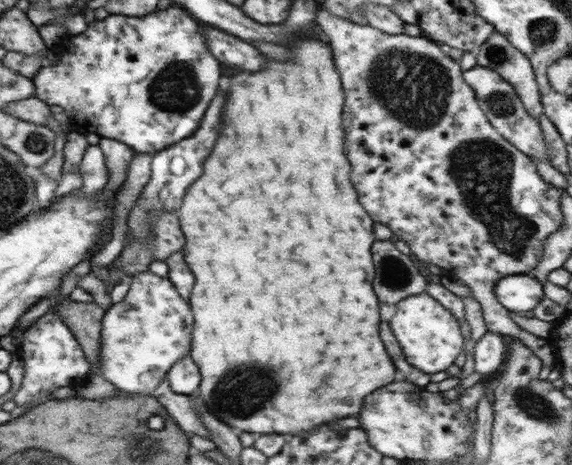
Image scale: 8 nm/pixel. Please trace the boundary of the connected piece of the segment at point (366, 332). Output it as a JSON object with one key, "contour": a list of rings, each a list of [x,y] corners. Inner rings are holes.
{"contour":[[[297,40],[291,48],[293,52],[293,60],[289,62],[269,62],[265,72],[241,72],[241,74],[235,74],[231,76],[229,80],[229,104],[225,104],[225,116],[221,118],[221,122],[225,124],[221,128],[221,136],[217,138],[217,148],[213,148],[213,156],[209,156],[209,160],[205,160],[205,172],[201,174],[201,180],[197,180],[197,184],[193,184],[189,190],[187,190],[187,196],[185,196],[185,204],[181,208],[181,224],[185,228],[185,236],[187,236],[187,246],[185,246],[185,256],[187,256],[187,262],[191,264],[191,270],[195,272],[197,276],[197,284],[195,284],[195,290],[193,290],[190,303],[193,307],[193,312],[196,316],[196,323],[192,338],[192,358],[196,361],[201,371],[201,386],[200,401],[208,409],[213,416],[219,418],[223,425],[234,429],[241,430],[241,433],[247,432],[254,434],[255,436],[265,434],[279,434],[289,436],[289,434],[301,434],[301,432],[309,432],[325,422],[331,422],[331,420],[337,420],[337,418],[345,418],[349,414],[357,414],[363,406],[363,398],[367,394],[371,394],[373,390],[389,384],[395,376],[395,368],[391,364],[391,360],[387,358],[385,350],[383,350],[383,344],[379,340],[379,334],[377,334],[377,326],[379,326],[379,308],[377,308],[377,296],[373,294],[373,288],[371,288],[371,280],[373,280],[373,262],[371,262],[371,242],[376,241],[376,236],[373,236],[375,226],[374,220],[365,212],[363,206],[361,206],[359,200],[359,194],[355,192],[353,186],[351,186],[351,179],[349,179],[349,172],[351,172],[351,165],[345,153],[343,153],[343,138],[345,138],[345,131],[341,126],[341,106],[343,106],[343,92],[341,92],[341,85],[339,76],[337,76],[336,66],[333,66],[334,58],[331,58],[332,52],[329,52],[329,48],[325,44],[321,44],[319,40]],[[335,386],[349,386],[349,394],[345,396],[335,396]]]}

